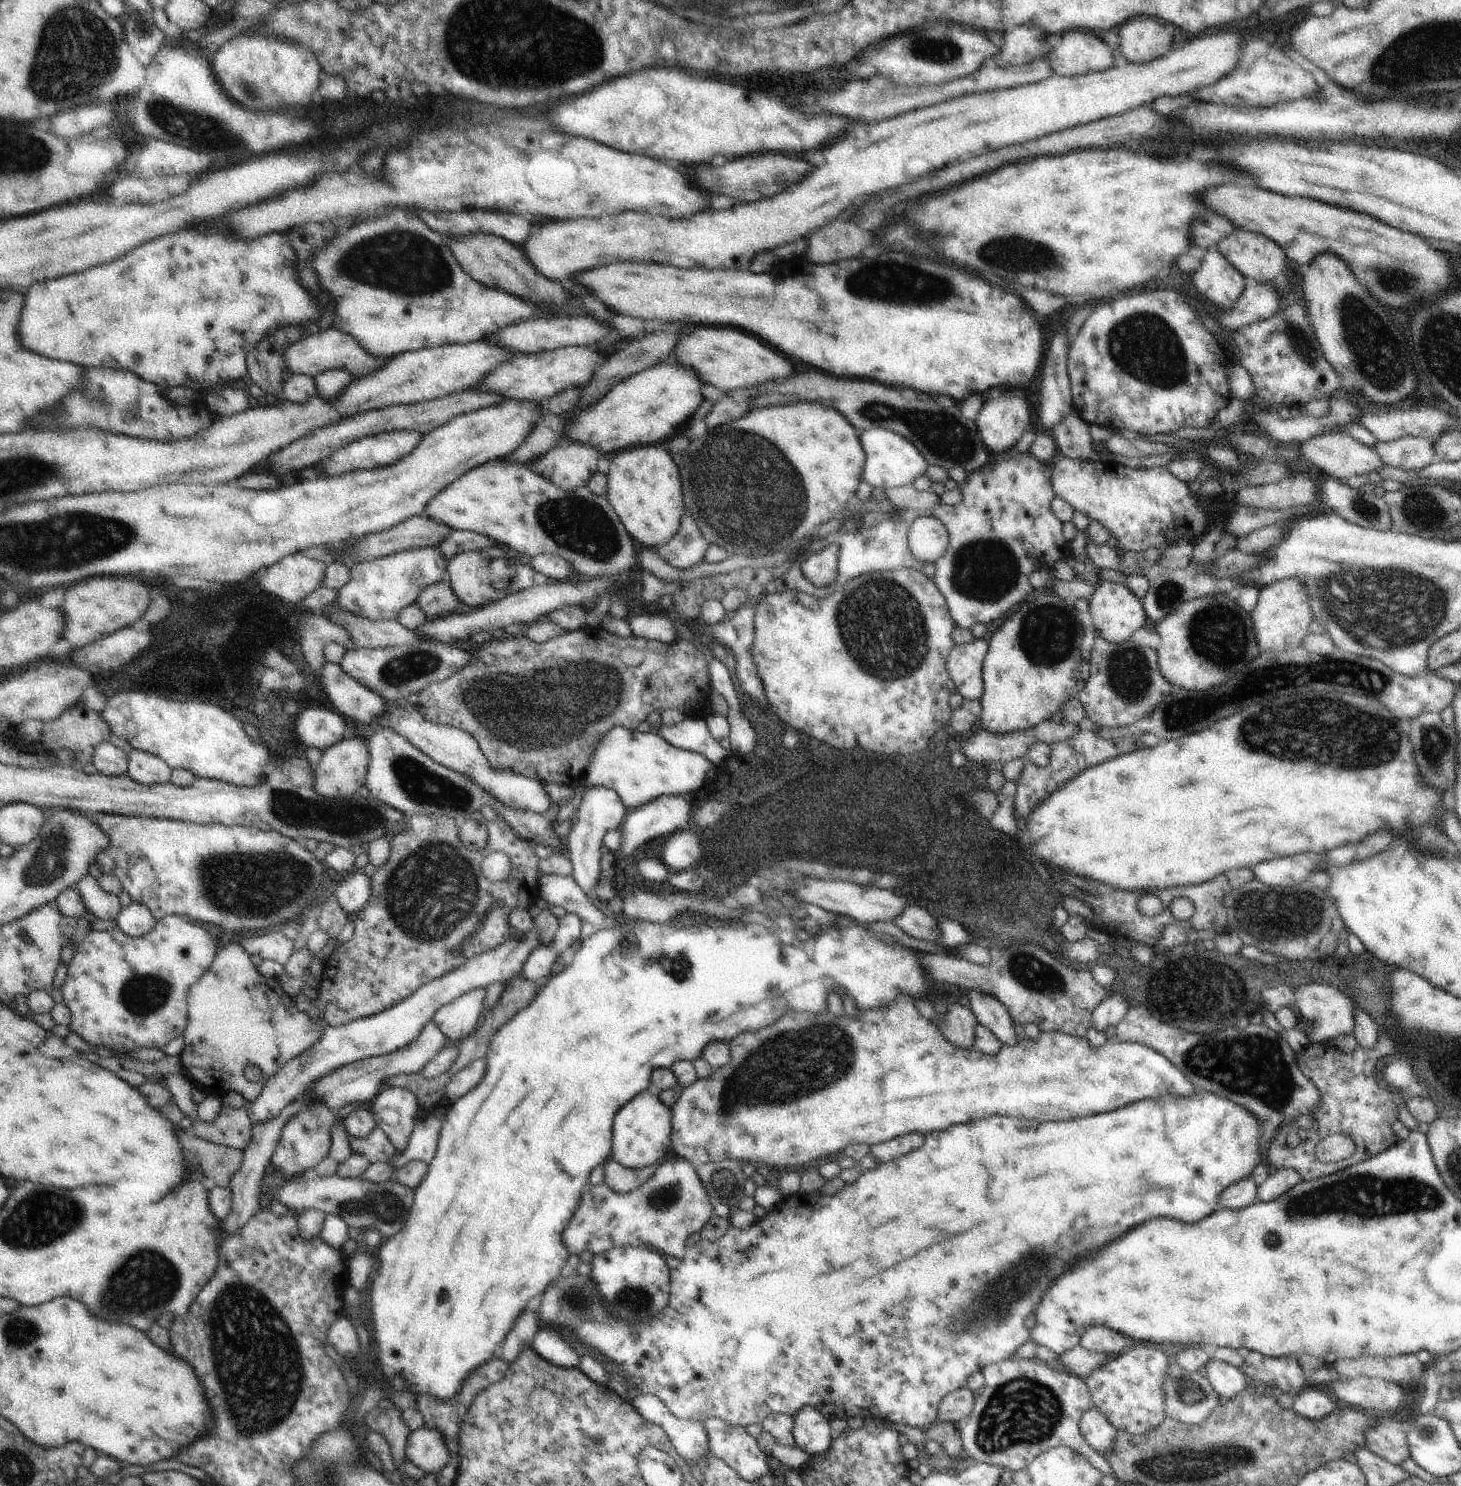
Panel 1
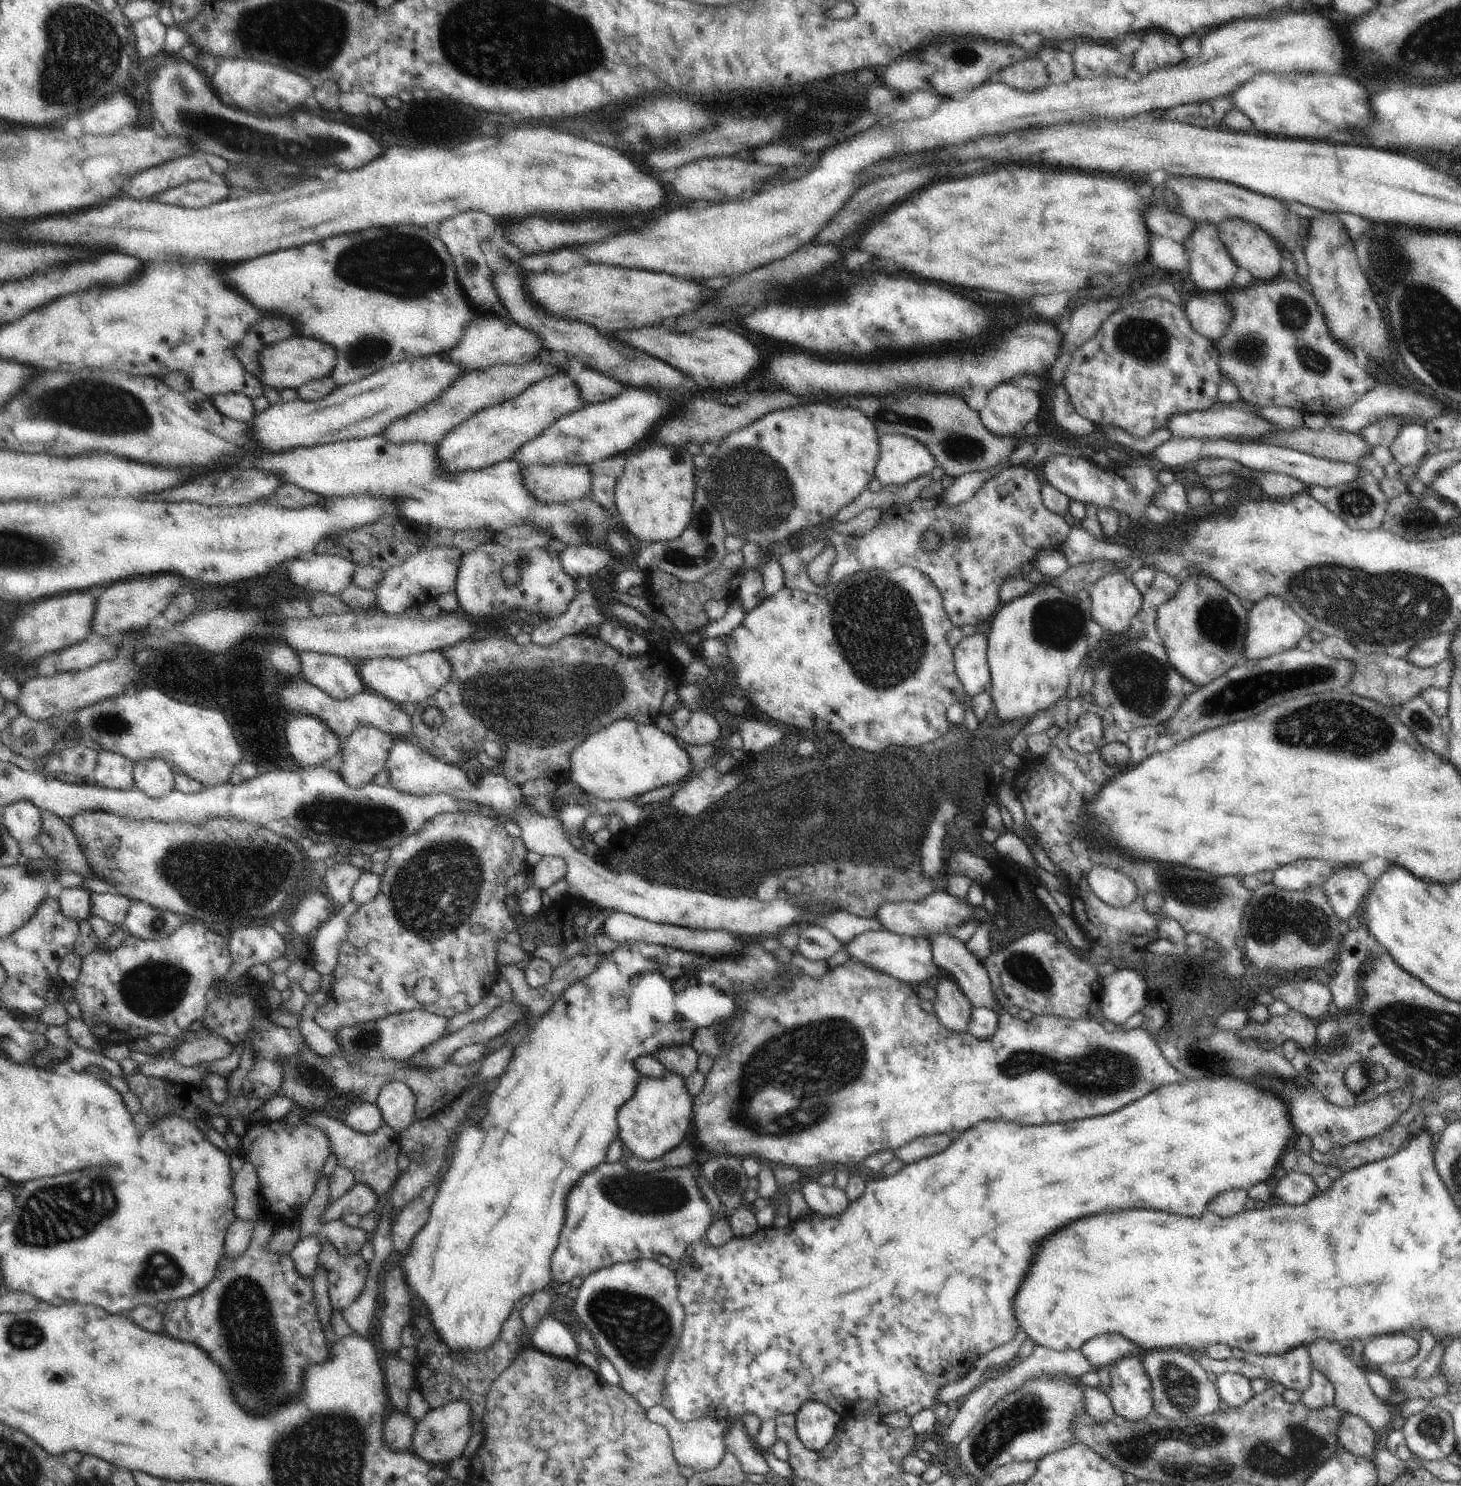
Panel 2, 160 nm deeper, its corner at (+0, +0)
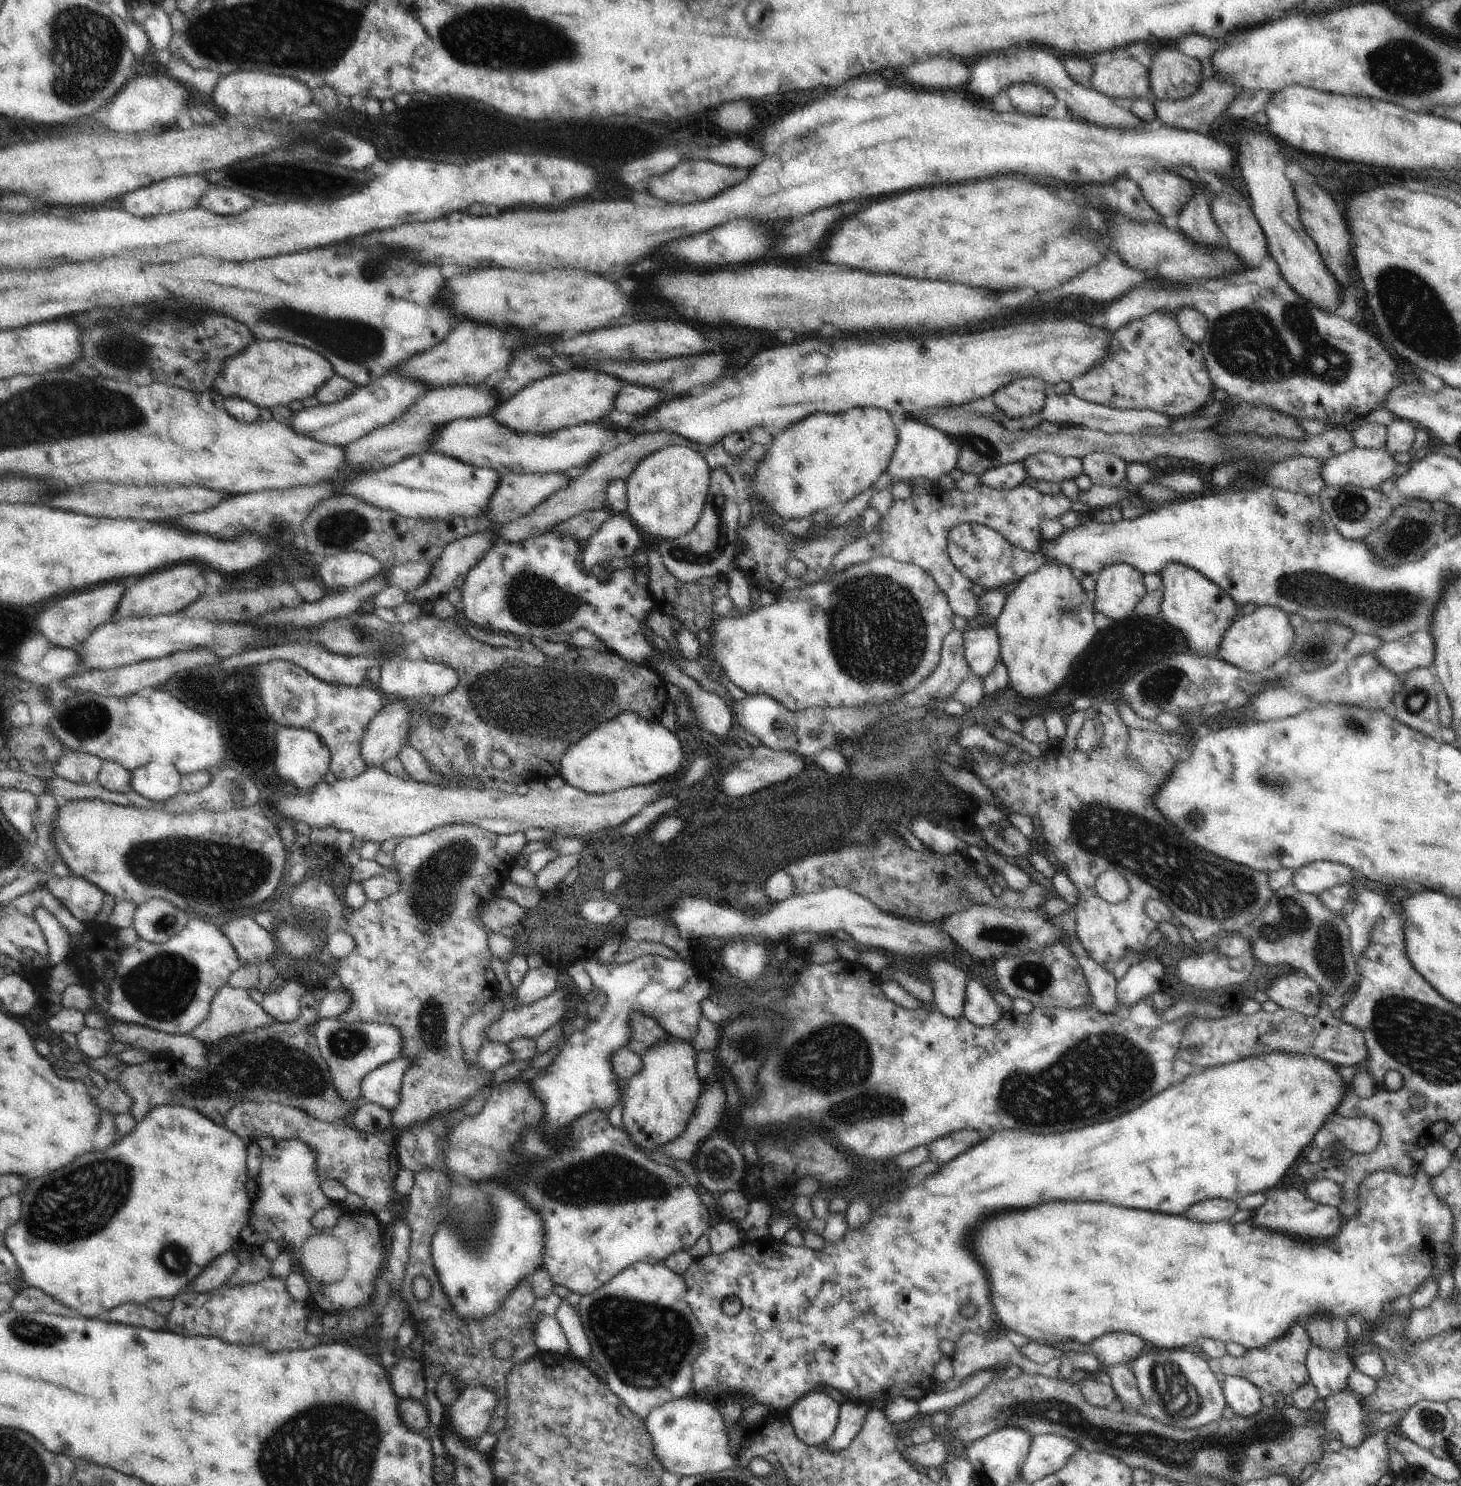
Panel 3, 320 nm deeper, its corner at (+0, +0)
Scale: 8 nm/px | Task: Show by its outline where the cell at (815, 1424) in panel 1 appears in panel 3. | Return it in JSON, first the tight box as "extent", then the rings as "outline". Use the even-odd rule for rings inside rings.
{"extent":[785,1392,841,1447],"outline":[[[808,1392],[792,1406],[785,1416],[794,1428],[795,1434],[799,1440],[802,1440],[808,1446],[824,1447],[832,1438],[840,1416],[841,1406],[828,1396],[821,1392]]]}

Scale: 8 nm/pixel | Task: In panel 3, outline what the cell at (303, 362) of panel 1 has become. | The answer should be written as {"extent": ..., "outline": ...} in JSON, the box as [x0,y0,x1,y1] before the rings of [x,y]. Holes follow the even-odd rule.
{"extent":[210,340,334,410],"outline":[[[253,340],[243,351],[228,357],[213,379],[210,389],[222,398],[236,397],[256,404],[261,410],[276,406],[287,410],[288,404],[316,394],[316,390],[334,376],[332,364],[318,352],[290,342]]]}

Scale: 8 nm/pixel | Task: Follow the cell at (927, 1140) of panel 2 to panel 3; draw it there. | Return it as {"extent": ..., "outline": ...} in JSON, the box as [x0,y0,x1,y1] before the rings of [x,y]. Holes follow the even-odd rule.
{"extent":[930,1130,982,1164],"outline":[[[968,1130],[956,1132],[956,1134],[946,1136],[946,1138],[940,1138],[938,1142],[930,1144],[930,1150],[932,1150],[932,1158],[930,1160],[946,1164],[946,1162],[954,1160],[956,1156],[972,1150],[980,1140],[982,1140],[980,1132],[968,1132]]]}

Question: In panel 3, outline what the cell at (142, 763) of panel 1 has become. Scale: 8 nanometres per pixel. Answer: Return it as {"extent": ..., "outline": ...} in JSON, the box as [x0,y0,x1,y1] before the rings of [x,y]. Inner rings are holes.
{"extent":[132,761,181,806],"outline":[[[156,761],[132,772],[132,789],[158,806],[181,792],[181,774],[175,766]]]}

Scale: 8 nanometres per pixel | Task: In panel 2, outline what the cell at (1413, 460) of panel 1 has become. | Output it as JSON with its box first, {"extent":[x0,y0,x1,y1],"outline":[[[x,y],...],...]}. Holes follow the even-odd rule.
{"extent":[1389,420,1428,467],"outline":[[[1404,420],[1389,450],[1402,467],[1419,463],[1428,452],[1424,423]]]}

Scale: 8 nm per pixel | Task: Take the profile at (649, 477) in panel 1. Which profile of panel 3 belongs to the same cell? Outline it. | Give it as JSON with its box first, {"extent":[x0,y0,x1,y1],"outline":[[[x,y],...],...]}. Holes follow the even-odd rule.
{"extent":[626,445,711,541],"outline":[[[682,445],[663,447],[658,452],[646,456],[626,480],[626,498],[628,498],[626,514],[642,534],[653,535],[658,541],[672,541],[684,537],[694,529],[702,516],[710,486],[710,476],[711,469],[698,451]]]}

